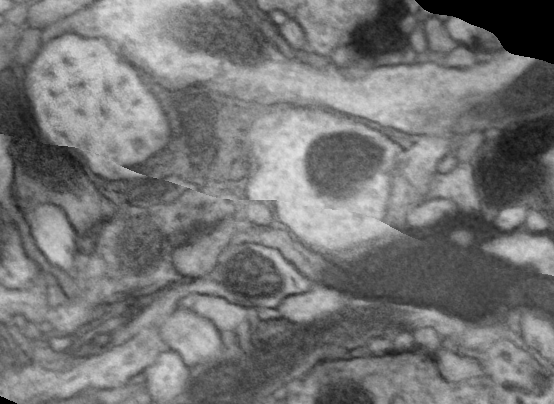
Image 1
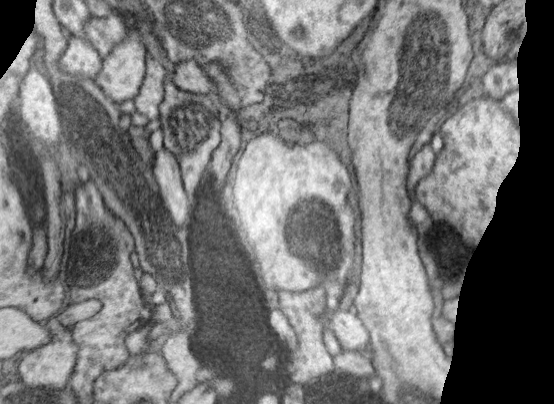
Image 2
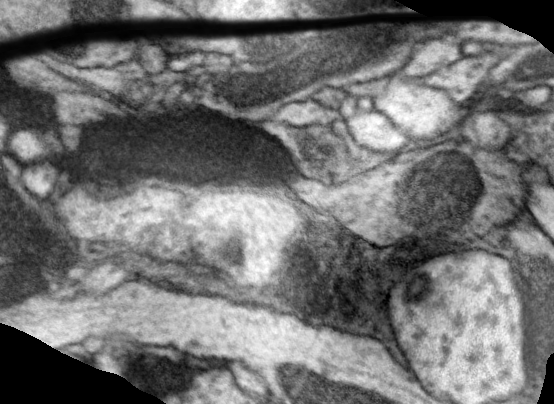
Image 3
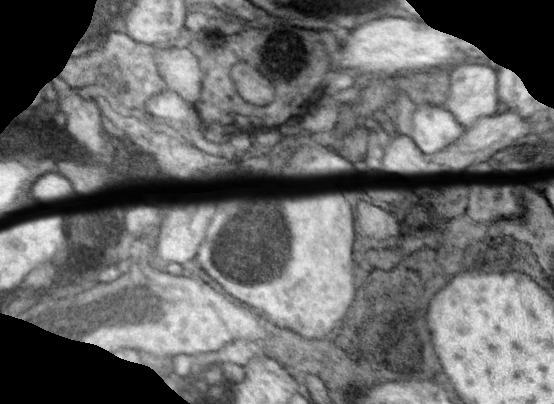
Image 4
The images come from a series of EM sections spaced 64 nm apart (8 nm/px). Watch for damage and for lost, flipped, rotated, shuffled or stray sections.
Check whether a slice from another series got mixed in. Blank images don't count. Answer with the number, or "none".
none

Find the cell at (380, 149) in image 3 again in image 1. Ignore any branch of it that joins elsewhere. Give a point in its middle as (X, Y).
(224, 315)

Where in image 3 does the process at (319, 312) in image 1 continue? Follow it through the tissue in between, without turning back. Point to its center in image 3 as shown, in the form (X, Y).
(303, 113)

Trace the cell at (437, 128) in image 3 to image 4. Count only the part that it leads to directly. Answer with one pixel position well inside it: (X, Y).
(430, 127)

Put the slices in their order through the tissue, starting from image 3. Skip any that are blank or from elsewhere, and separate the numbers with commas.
3, 2, 1, 4

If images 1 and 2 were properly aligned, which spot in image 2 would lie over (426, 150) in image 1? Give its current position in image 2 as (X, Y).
(343, 324)

